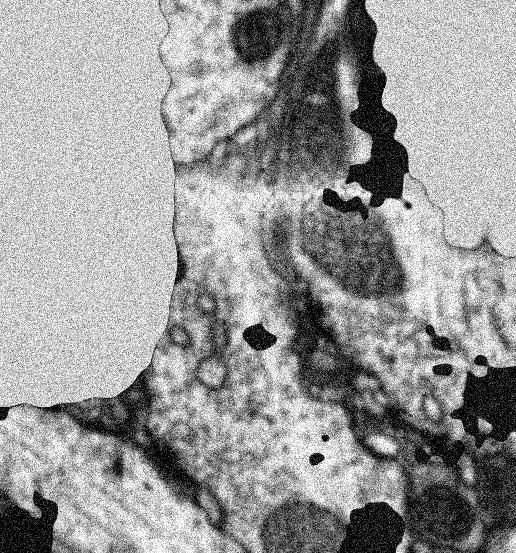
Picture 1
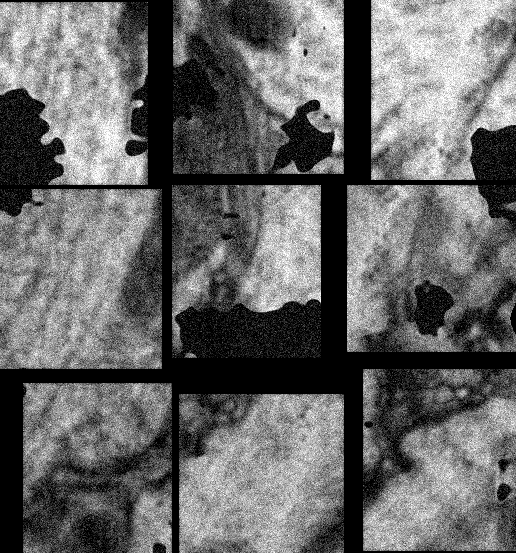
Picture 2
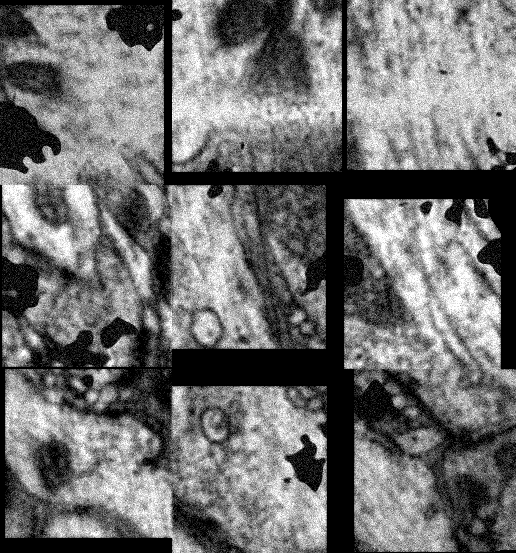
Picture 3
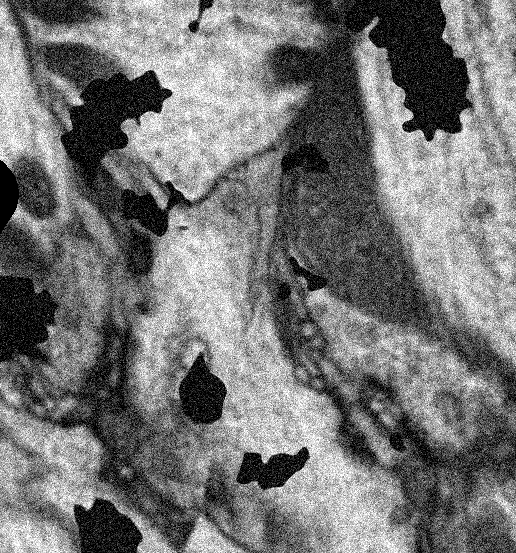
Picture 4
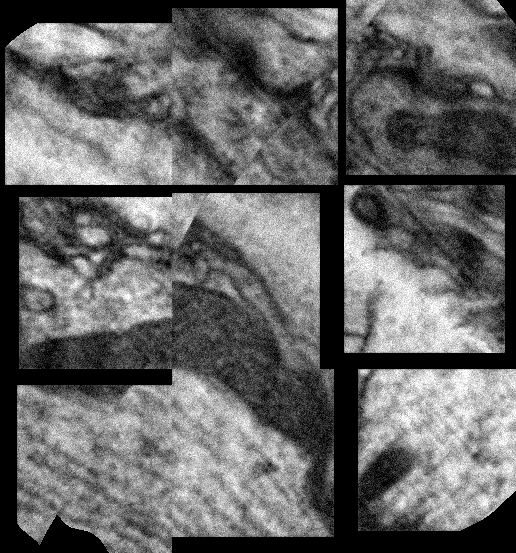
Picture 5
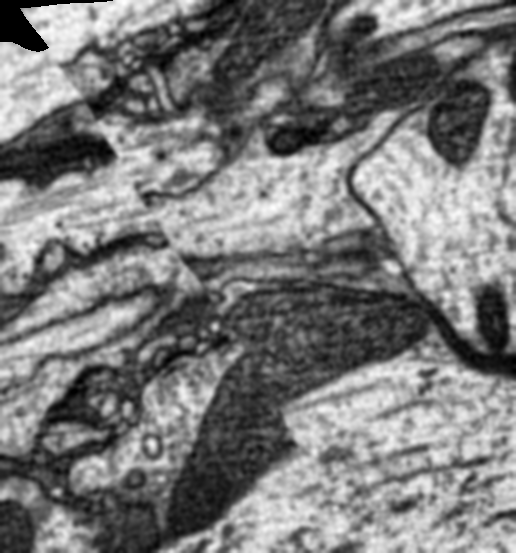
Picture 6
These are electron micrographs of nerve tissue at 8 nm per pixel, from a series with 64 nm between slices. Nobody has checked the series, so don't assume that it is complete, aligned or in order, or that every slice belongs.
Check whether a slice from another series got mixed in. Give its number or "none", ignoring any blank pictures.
none

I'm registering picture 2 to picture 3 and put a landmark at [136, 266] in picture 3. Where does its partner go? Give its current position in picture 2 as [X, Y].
[407, 229]

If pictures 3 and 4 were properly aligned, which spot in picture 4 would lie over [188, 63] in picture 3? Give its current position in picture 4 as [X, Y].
[226, 104]

